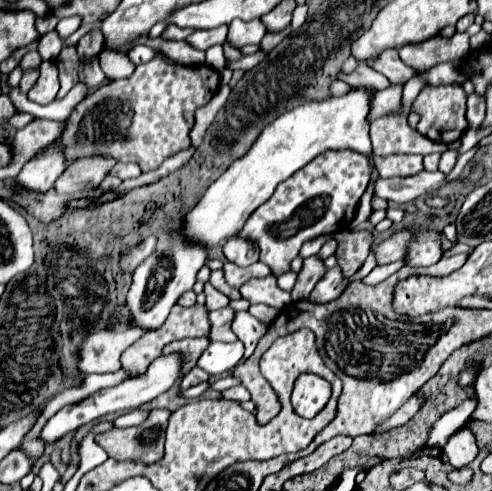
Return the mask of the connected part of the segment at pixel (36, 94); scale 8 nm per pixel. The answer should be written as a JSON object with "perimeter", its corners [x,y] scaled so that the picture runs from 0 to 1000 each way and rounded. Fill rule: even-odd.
{"perimeter":[[[85,126],[81,155],[77,155],[73,171],[61,179],[57,204],[73,208],[73,212],[102,212],[114,200],[118,183],[122,183],[122,167],[118,167],[114,126]]]}

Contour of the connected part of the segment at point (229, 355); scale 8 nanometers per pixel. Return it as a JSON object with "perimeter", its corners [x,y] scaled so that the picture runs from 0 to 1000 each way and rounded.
{"perimeter":[[[488,692],[472,701],[427,697],[427,705],[407,721],[398,745],[419,754],[427,766],[447,766],[472,754],[496,725],[496,701]]]}

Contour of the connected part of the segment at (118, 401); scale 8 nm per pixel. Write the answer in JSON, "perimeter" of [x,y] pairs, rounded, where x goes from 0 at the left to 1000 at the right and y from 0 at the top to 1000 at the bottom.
{"perimeter":[[[350,717],[350,721],[329,721],[321,725],[293,762],[285,766],[272,766],[272,770],[256,770],[252,778],[244,778],[240,786],[232,790],[211,790],[211,794],[199,794],[195,802],[163,815],[163,819],[150,819],[150,823],[138,823],[130,827],[126,835],[118,835],[89,868],[85,876],[85,896],[89,900],[110,900],[142,880],[150,880],[159,868],[167,864],[179,864],[179,859],[191,859],[199,855],[203,847],[220,843],[220,839],[248,839],[248,835],[268,835],[268,831],[280,831],[289,827],[293,819],[305,819],[309,811],[333,802],[337,794],[346,794],[354,782],[366,778],[370,770],[370,741],[374,741],[374,725],[366,725],[366,717]]]}

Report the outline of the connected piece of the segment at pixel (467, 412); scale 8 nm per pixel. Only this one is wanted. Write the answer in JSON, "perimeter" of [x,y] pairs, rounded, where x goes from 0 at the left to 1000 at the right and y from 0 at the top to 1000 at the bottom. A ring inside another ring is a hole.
{"perimeter":[[[951,811],[947,819],[939,819],[935,827],[927,827],[927,831],[919,831],[919,835],[911,835],[911,839],[902,839],[882,864],[878,864],[878,872],[874,872],[874,880],[870,880],[870,900],[866,900],[866,908],[902,908],[943,864],[947,864],[947,855],[959,847],[959,839],[963,839],[963,831],[967,831],[967,811]]]}

